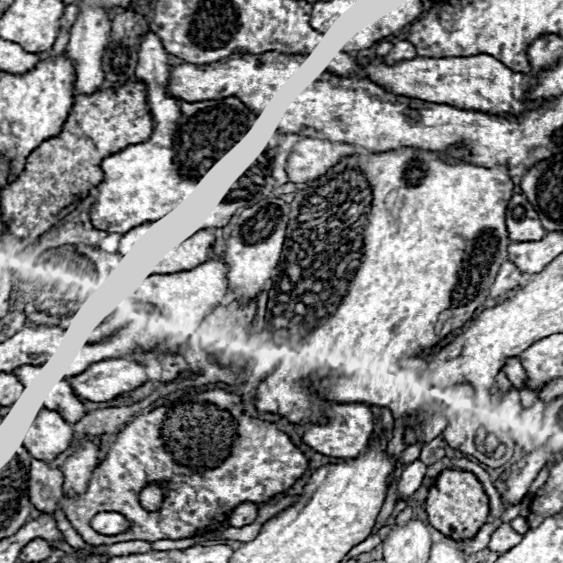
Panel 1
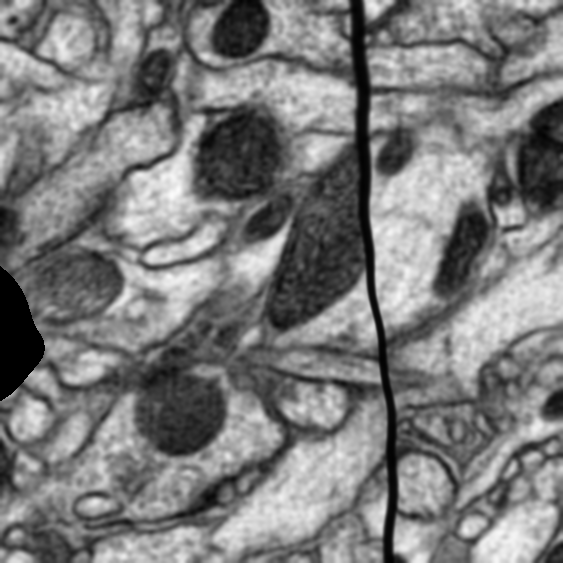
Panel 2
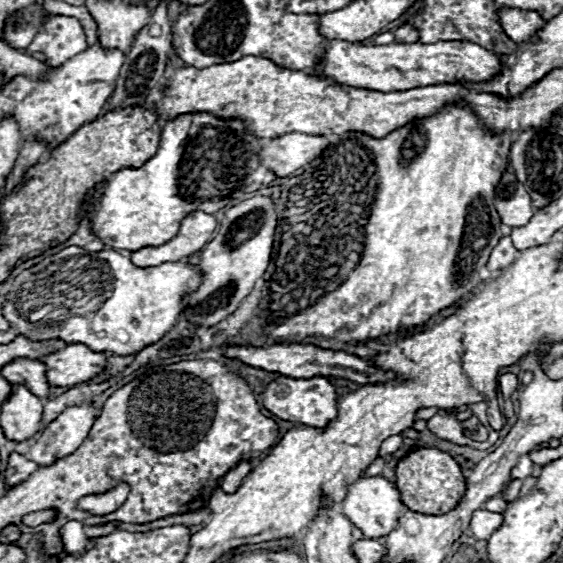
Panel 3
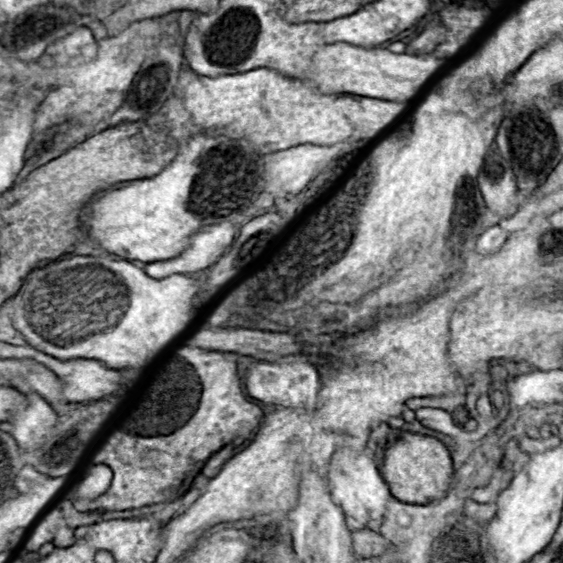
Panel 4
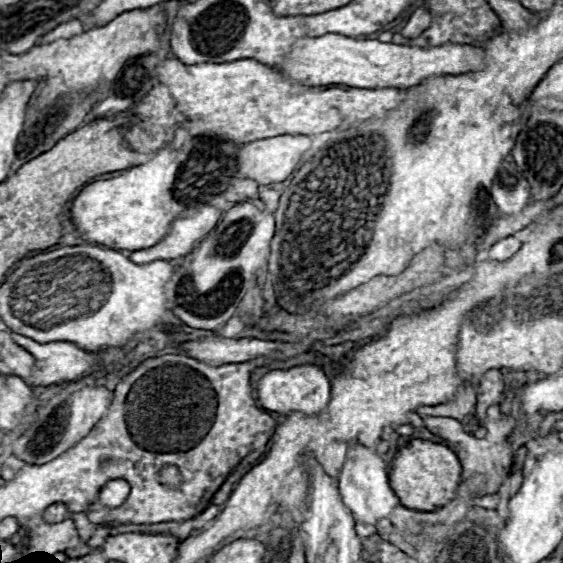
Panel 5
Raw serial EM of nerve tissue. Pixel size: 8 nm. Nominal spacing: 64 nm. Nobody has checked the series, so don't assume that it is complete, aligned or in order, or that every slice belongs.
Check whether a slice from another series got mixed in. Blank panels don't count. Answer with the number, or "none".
none

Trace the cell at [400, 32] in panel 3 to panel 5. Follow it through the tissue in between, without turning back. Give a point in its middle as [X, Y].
[419, 21]

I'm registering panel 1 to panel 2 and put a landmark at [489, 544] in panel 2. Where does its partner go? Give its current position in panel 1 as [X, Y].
[519, 555]

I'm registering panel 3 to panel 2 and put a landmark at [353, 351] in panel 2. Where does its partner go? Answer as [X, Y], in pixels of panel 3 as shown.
[345, 351]

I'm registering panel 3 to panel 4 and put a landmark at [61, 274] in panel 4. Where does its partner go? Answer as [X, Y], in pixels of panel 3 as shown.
[48, 263]

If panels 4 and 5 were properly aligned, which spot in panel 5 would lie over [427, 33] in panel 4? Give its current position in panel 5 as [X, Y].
[413, 21]

